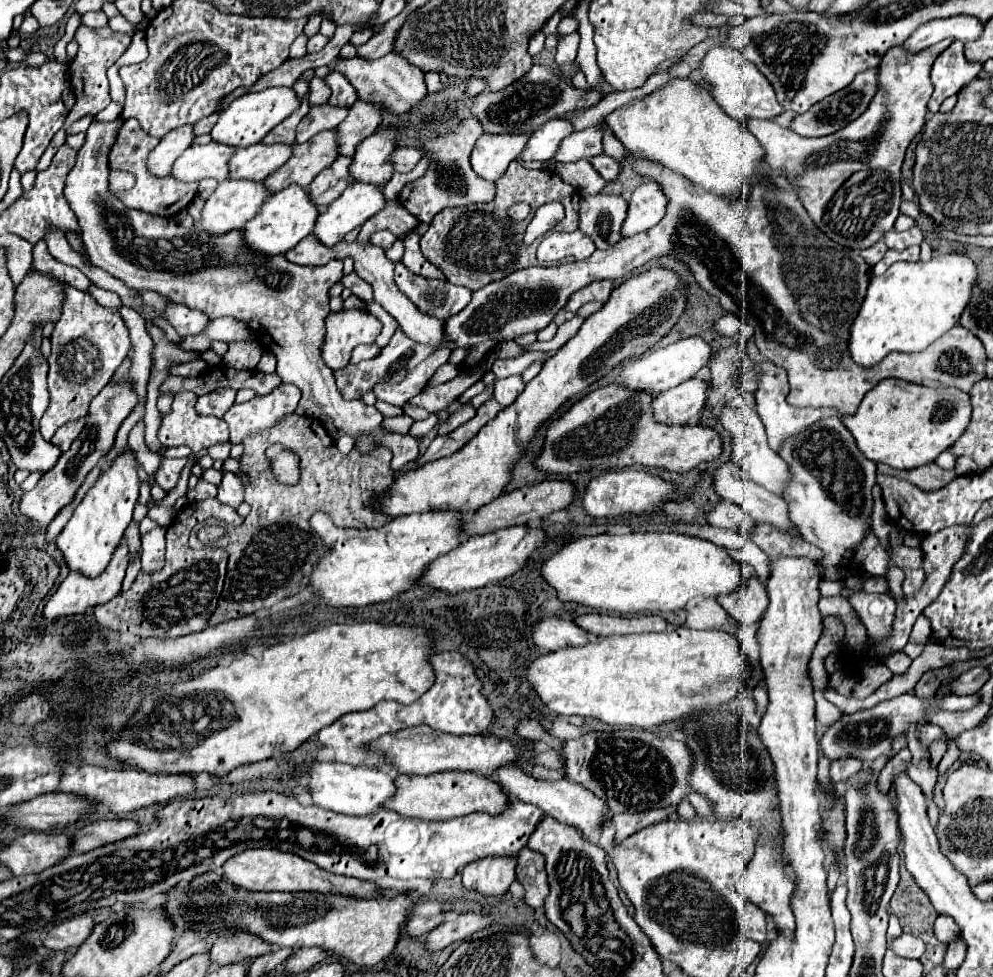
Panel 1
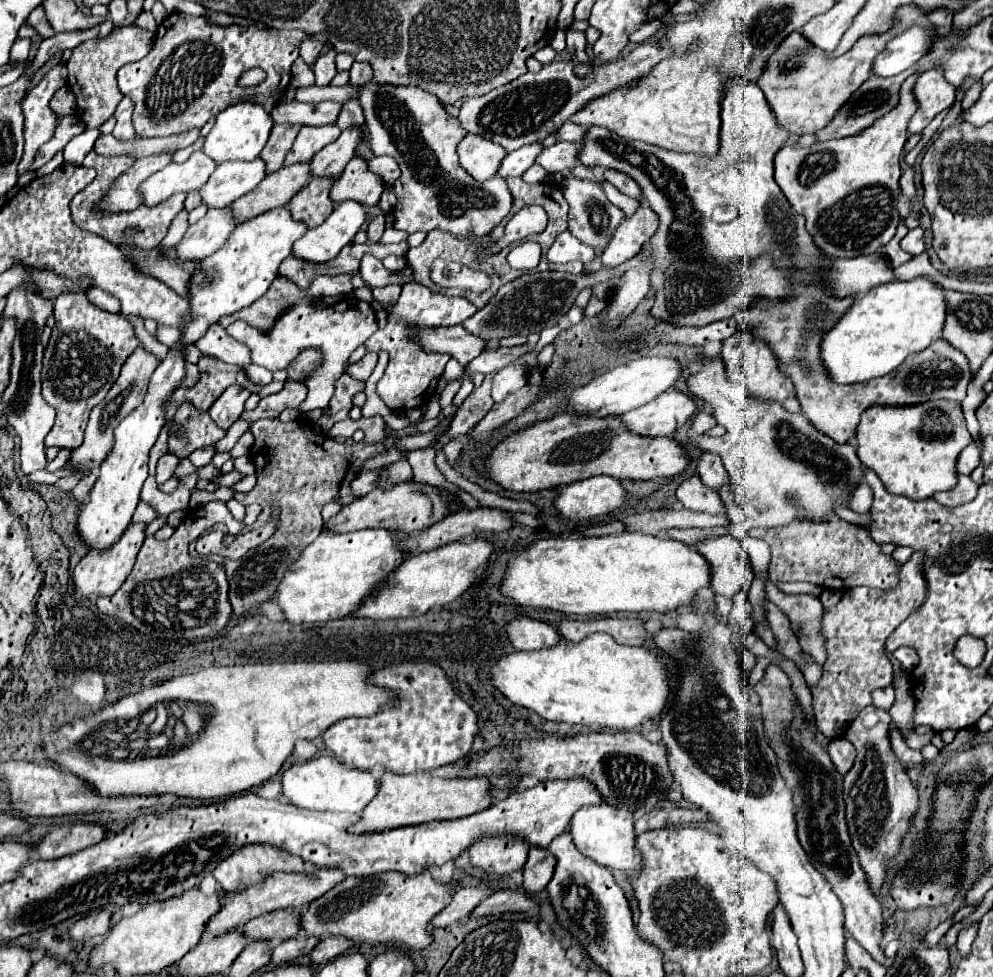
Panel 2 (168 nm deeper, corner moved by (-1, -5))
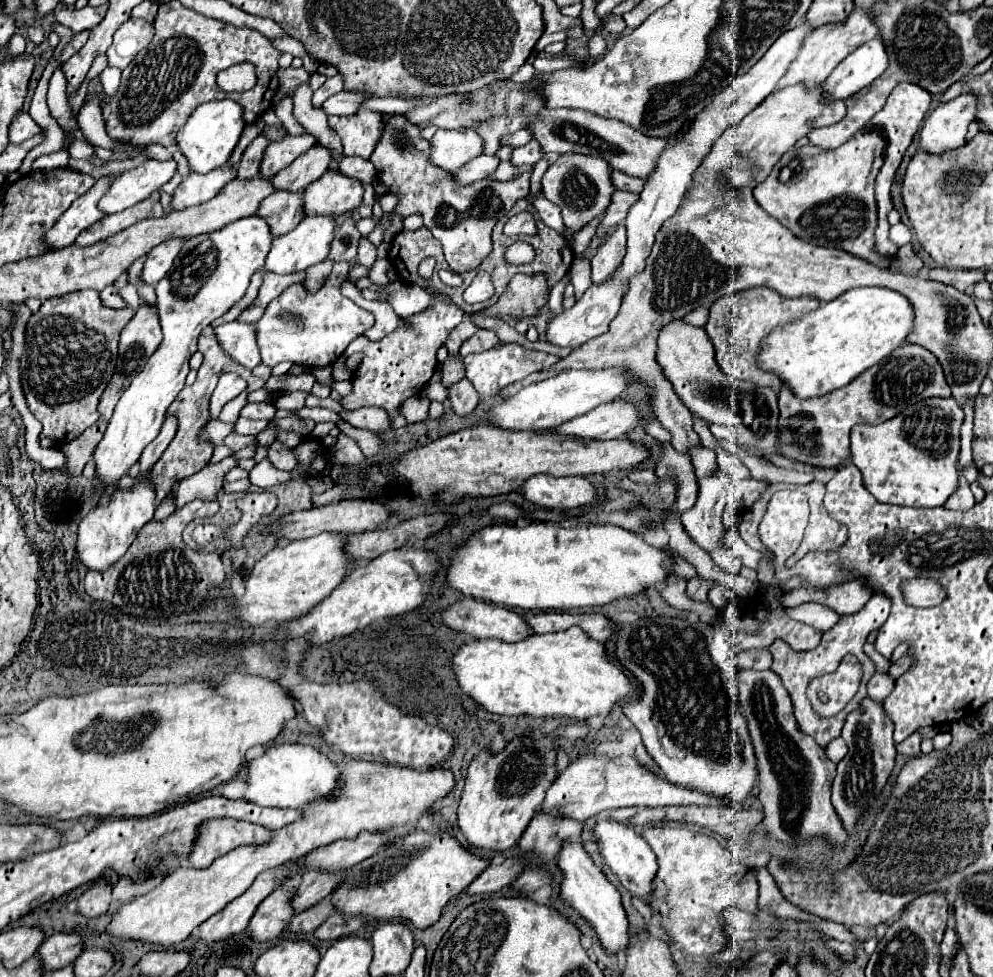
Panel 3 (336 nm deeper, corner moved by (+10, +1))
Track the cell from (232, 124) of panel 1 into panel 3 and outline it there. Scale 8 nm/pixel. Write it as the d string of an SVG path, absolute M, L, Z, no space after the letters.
M233 100L207 102L195 108L195 112L189 116L185 126L177 134L177 146L179 146L179 152L187 158L189 170L197 174L207 174L209 170L215 170L227 164L233 148L239 142L243 126L245 126L243 108Z

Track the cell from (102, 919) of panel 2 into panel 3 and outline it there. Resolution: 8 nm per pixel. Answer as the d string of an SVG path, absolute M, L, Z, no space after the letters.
M107 878L95 880L95 884L91 884L77 902L79 912L89 918L105 914L109 904L111 904L111 880Z

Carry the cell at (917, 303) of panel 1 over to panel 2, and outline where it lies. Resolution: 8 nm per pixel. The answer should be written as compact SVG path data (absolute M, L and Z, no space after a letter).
M918 276L908 282L894 280L880 284L866 296L858 296L852 308L822 340L822 360L828 374L838 384L866 382L890 374L906 356L926 350L940 338L946 322L944 294L946 290L940 284L928 276Z

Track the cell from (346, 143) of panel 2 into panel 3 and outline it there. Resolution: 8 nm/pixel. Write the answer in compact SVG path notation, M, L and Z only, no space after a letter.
M315 144L309 152L299 156L291 166L287 166L283 172L275 174L271 178L273 190L305 190L311 182L323 176L327 172L331 162L331 152L319 144Z

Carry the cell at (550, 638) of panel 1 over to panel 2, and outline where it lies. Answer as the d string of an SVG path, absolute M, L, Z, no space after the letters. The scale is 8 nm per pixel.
M522 618L508 624L508 636L514 648L518 650L542 650L556 646L562 636L558 636L558 630L546 622Z

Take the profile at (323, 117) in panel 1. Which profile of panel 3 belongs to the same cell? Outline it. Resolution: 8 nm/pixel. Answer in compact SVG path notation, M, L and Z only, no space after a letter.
M311 134L287 136L285 140L269 144L265 148L265 154L263 154L263 160L261 160L259 176L261 178L273 178L275 172L287 168L297 156L307 152L307 148L311 148L313 144L315 144L315 138Z

